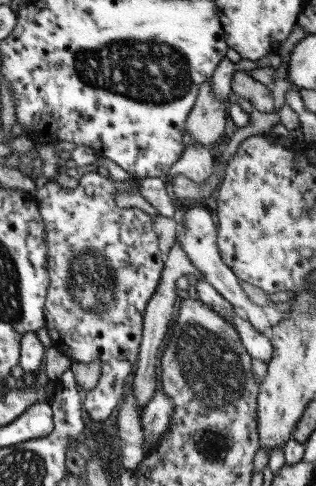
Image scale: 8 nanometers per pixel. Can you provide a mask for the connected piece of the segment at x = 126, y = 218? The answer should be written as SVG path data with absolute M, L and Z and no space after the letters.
M85 169L81 171L78 177L76 188L62 189L55 180L42 179L36 189L35 200L39 210L39 215L44 227L44 242L46 245L47 254L47 275L49 285L47 286L47 293L45 296L45 303L43 306L43 315L45 320L45 329L50 337L52 348L56 348L60 354L64 354L71 361L86 362L98 362L100 365L100 374L97 383L94 388L89 391L85 391L84 401L82 406L88 413L88 416L96 422L103 421L107 416L113 415L114 408L116 408L123 400L123 395L126 392L124 387L126 384L126 378L130 376L132 367L134 366L134 360L137 359L139 353L139 344L141 341L142 333L142 313L145 309L148 299L154 294L156 286L158 286L158 279L160 278L161 270L163 269L163 262L158 255L158 245L156 240L156 234L152 231L152 221L146 213L135 207L128 207L128 209L120 209L115 206L114 199L115 194L119 192L129 192L131 189L130 181L115 181L114 179L100 176L93 169Z

